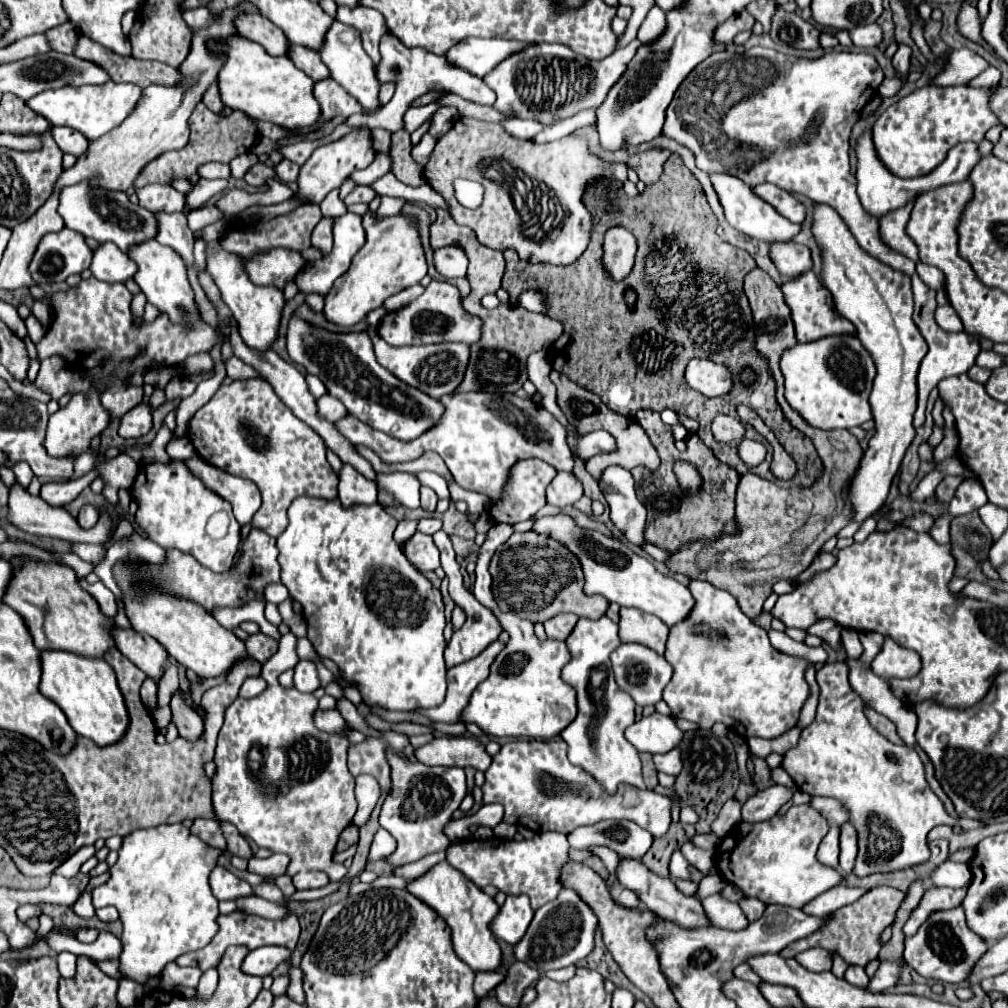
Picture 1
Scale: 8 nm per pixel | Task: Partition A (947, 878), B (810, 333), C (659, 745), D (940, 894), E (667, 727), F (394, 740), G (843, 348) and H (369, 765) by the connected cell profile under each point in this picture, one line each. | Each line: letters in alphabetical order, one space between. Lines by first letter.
A
B
C E
D
F H
G

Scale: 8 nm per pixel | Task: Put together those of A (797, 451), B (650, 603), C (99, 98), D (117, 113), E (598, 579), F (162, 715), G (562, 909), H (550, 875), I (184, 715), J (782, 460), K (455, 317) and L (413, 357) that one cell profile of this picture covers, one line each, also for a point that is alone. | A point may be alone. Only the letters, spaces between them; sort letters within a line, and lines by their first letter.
A
B E
C D
F
G
H
I
J
K
L

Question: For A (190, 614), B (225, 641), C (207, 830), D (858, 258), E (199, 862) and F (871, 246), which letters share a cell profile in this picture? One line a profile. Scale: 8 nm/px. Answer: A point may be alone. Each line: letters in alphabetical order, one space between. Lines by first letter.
A B
C
D
E
F

